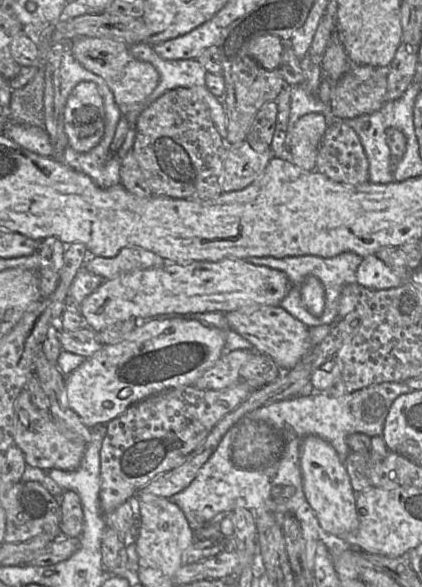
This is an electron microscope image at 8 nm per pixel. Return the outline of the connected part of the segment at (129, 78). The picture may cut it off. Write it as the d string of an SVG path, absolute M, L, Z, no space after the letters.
M79 38L72 44L72 53L85 69L105 80L122 117L130 122L131 128L134 125L134 115L141 113L142 108L148 105L149 96L158 86L159 73L156 68L151 63L134 58L130 47L124 42L109 38Z

